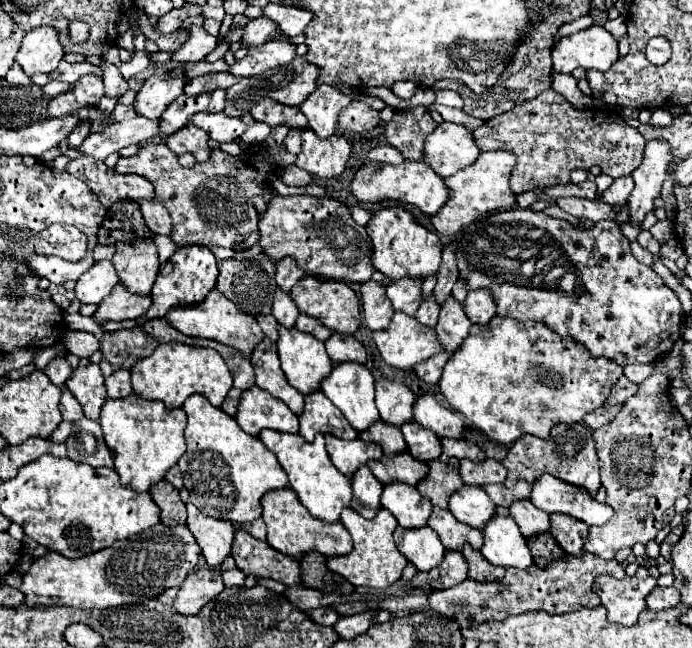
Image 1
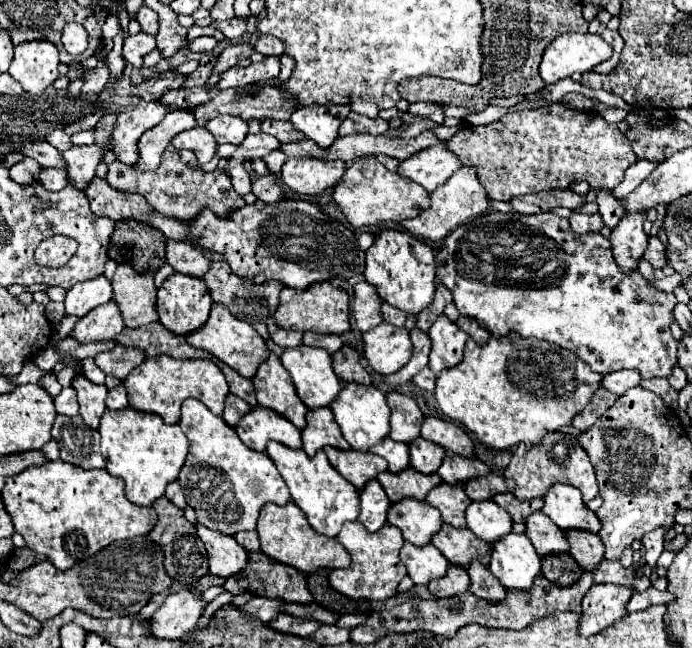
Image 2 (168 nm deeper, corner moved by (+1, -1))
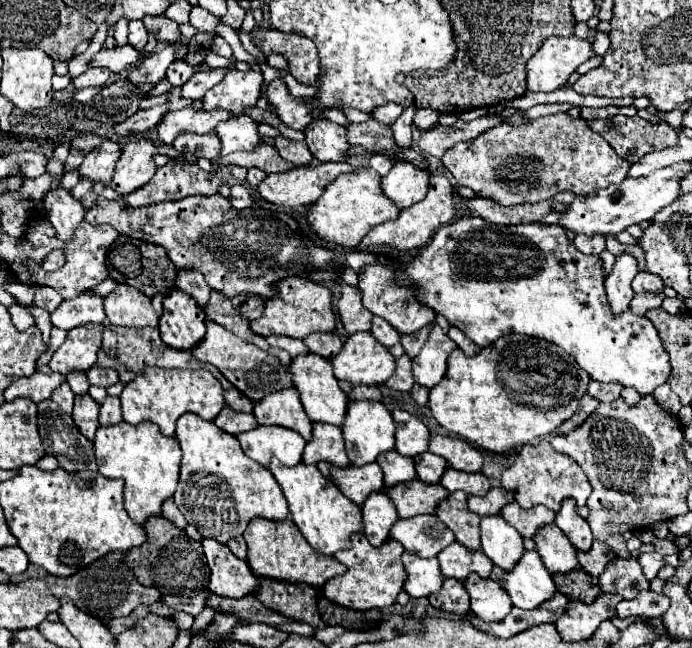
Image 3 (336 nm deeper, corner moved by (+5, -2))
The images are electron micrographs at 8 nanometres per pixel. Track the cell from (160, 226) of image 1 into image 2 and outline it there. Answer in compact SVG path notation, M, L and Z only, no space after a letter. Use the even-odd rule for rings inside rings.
M168 241L168 263L174 267L176 273L202 279L208 273L212 263L223 260L224 255L220 253L213 257L204 257L202 251L196 249L194 245L182 245L176 241Z

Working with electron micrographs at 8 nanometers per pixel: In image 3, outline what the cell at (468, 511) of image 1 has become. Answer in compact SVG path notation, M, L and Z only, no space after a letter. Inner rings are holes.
M500 514L480 518L480 540L484 554L502 570L510 570L524 552L522 536Z

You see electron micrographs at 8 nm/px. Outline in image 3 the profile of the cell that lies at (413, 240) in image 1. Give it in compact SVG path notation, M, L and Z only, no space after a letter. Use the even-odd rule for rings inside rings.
M376 260L374 264L368 264L362 268L362 272L358 274L358 288L364 294L364 306L376 314L382 316L384 320L388 320L398 332L402 334L412 334L416 330L420 330L422 326L426 326L428 322L432 322L436 318L436 314L432 314L432 310L428 310L428 306L420 306L420 302L416 302L416 290L412 290L412 286L392 286L392 270L396 270L398 264L384 264L380 260Z

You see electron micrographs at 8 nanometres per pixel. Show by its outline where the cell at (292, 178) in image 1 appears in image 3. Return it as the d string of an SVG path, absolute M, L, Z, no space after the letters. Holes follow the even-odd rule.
M234 184L234 186L232 186L232 200L230 200L230 204L232 204L236 210L248 208L248 206L254 204L254 198L252 198L252 194L250 194L250 190L248 190L246 184Z

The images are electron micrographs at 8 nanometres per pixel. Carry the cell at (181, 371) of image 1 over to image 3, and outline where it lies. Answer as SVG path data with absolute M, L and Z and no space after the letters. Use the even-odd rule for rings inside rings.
M144 368L120 394L122 416L128 424L150 420L160 426L160 432L174 436L174 424L184 412L194 412L204 420L214 420L224 406L220 382L208 370L176 370L176 368Z

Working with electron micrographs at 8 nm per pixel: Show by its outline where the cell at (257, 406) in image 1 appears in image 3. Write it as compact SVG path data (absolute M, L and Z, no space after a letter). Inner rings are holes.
M258 426L256 430L240 434L238 440L244 454L262 466L268 466L272 456L284 466L296 466L302 460L302 450L306 446L306 440L300 434L280 426Z

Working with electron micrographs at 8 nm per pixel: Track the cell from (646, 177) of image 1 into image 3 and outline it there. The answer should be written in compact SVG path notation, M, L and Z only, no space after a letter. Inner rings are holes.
M622 252L616 256L616 264L610 272L610 276L606 278L604 286L606 286L606 294L608 294L608 302L614 310L614 314L624 312L630 306L630 300L634 296L632 290L632 280L638 274L638 262L632 254Z

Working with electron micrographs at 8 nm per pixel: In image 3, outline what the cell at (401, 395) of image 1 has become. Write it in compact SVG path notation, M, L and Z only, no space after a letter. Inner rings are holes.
M396 408L392 412L394 424L396 424L396 450L404 456L416 456L428 450L428 428L422 424L422 420L406 410Z

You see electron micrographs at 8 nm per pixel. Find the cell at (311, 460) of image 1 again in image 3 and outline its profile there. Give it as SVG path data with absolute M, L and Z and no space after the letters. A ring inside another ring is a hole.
M272 458L268 468L278 480L288 500L290 516L294 524L300 528L302 536L308 540L308 544L316 552L328 554L328 556L336 554L338 550L344 550L344 546L348 548L350 536L362 530L360 506L356 506L354 502L348 502L348 498L344 498L344 494L340 494L340 490L336 490L336 486L332 486L332 482L328 482L328 478L320 474L318 466L308 466L300 462L292 468L286 468L282 462L278 462L278 458Z

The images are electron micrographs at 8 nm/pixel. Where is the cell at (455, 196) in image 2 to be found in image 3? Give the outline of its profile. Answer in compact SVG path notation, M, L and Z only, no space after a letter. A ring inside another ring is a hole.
M436 174L430 178L430 188L424 200L412 204L410 208L402 210L396 222L384 222L380 226L376 226L374 230L370 230L362 242L358 244L358 248L368 250L372 246L394 246L398 250L412 250L412 248L424 248L430 238L436 234L436 230L444 224L452 224L458 220L458 210L456 210L456 188L452 186L452 182L444 176L444 174Z

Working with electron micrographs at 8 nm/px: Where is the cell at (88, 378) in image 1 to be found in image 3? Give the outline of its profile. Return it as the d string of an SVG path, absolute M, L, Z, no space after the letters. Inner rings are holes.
M82 394L74 398L72 418L88 440L94 440L94 432L98 428L98 410L100 410L100 404L90 394Z

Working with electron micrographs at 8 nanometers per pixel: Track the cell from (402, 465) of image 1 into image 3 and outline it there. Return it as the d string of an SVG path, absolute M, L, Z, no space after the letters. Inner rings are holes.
M418 478L412 482L402 482L392 488L382 490L396 506L402 518L410 518L416 514L432 514L436 504L448 496L448 490L440 484L426 484Z

